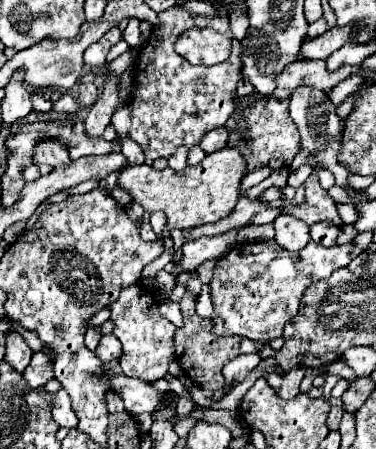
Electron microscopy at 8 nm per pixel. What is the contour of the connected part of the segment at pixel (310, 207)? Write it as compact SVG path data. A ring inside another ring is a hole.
M315 169L309 175L309 179L305 181L305 201L303 203L283 201L281 203L281 213L293 215L293 217L305 221L307 225L323 223L323 221L329 223L329 225L335 225L335 227L341 227L343 225L341 217L337 213L335 201L319 185L319 177L317 177L317 171Z

